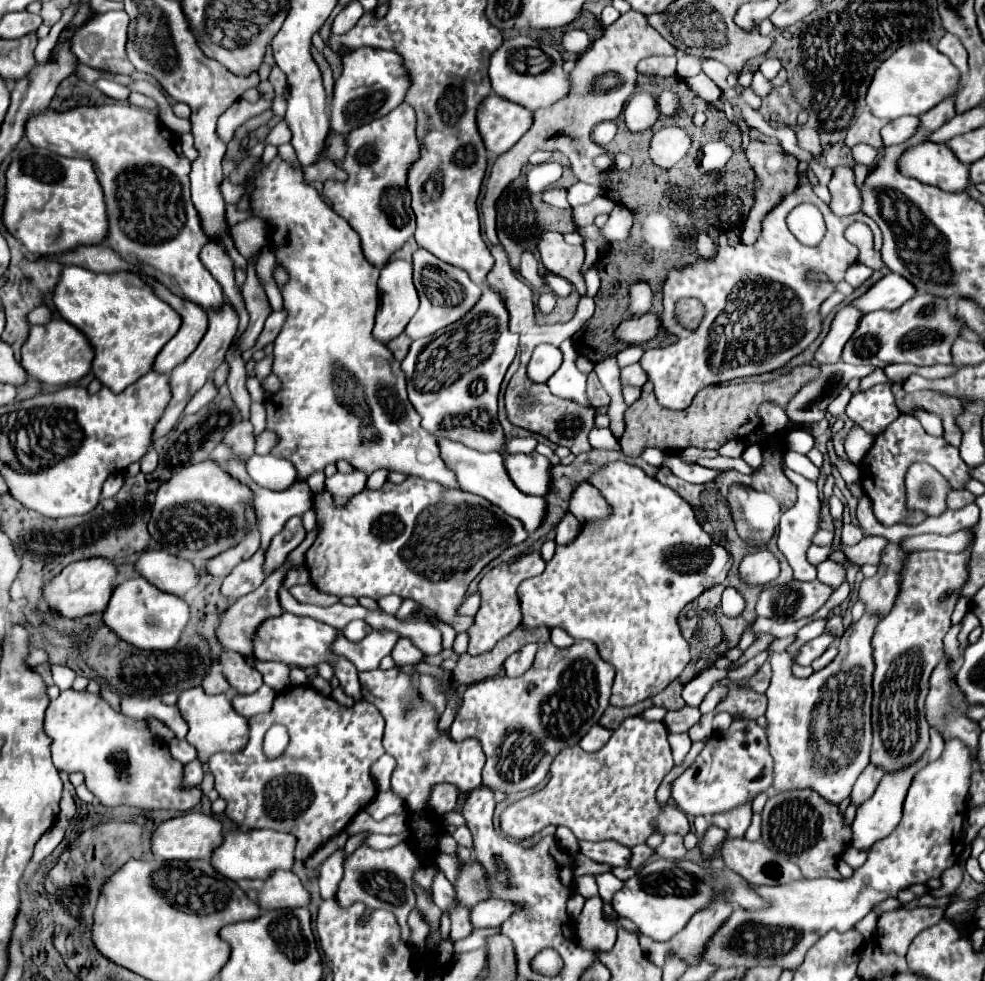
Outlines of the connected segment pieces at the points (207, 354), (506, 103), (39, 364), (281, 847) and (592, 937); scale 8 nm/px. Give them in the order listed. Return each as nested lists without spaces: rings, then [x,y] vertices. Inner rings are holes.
[[[223,302],[221,308],[207,310],[207,314],[209,314],[209,330],[207,330],[207,334],[203,336],[201,344],[197,346],[197,350],[195,350],[183,364],[179,364],[179,366],[171,372],[171,380],[169,380],[169,382],[171,382],[173,398],[171,398],[169,406],[165,408],[165,414],[163,414],[161,420],[157,422],[153,440],[165,436],[165,434],[177,424],[177,420],[179,420],[179,416],[181,416],[185,404],[189,402],[189,398],[191,398],[191,396],[205,384],[205,380],[223,364],[225,352],[227,352],[227,348],[231,346],[231,342],[233,342],[233,338],[235,338],[235,332],[237,332],[237,314],[235,314],[235,310],[233,310],[227,302]]]
[[[491,94],[479,106],[477,124],[485,148],[499,156],[513,148],[531,128],[533,112],[497,94]]]
[[[51,320],[49,324],[33,326],[27,342],[21,348],[21,364],[25,366],[27,374],[49,386],[67,386],[87,376],[91,372],[93,356],[95,354],[89,340],[65,320]]]
[[[231,830],[225,834],[223,844],[213,852],[211,864],[229,880],[267,880],[275,870],[291,870],[295,864],[293,834],[277,830]]]
[[[593,896],[585,902],[581,916],[577,918],[577,938],[587,950],[611,950],[617,940],[619,926],[605,918],[601,896]]]

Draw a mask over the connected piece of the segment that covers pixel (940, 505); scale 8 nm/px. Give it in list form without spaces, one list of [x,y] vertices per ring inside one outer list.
[[[913,464],[911,472],[907,472],[905,484],[911,510],[923,510],[929,516],[939,516],[945,512],[949,484],[943,482],[943,476],[933,472],[929,464]]]

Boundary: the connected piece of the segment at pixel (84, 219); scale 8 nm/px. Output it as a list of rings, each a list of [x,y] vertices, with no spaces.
[[[31,150],[7,168],[3,220],[35,256],[61,256],[77,246],[103,244],[109,234],[101,184],[89,160],[63,158],[49,150]]]

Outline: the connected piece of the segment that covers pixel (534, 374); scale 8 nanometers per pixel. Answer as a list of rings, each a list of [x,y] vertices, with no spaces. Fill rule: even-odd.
[[[541,344],[535,348],[531,356],[531,362],[527,366],[527,376],[533,382],[547,382],[555,374],[555,370],[561,366],[561,360],[563,360],[563,354],[557,346]]]

